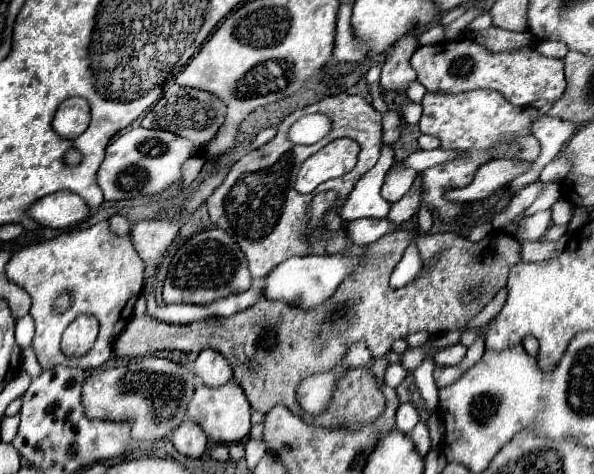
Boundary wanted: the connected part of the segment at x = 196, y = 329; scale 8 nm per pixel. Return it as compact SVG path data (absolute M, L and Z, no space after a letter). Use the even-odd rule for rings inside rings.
M397 230L393 234L383 236L379 242L371 246L353 246L345 256L365 254L369 258L367 264L359 266L359 270L355 270L355 274L351 274L339 286L335 296L315 310L301 310L287 302L261 298L255 306L251 306L245 312L239 312L229 318L211 318L209 322L199 320L191 324L167 324L145 314L143 318L133 318L125 326L125 330L119 334L115 342L113 354L147 356L157 350L179 350L199 354L209 346L227 358L229 366L233 368L233 380L243 388L253 410L265 414L273 406L283 404L307 424L323 428L343 426L347 430L363 428L385 410L385 398L371 370L360 367L349 369L347 376L341 378L341 386L337 388L329 410L319 418L311 418L303 412L303 408L299 408L295 398L299 382L309 374L329 370L335 362L339 362L339 358L343 358L347 346L351 346L357 340L365 340L371 356L377 360L391 350L391 344L397 338L405 338L407 334L429 332L431 336L437 336L465 326L505 286L511 266L521 262L521 246L509 234L499 234L489 245L485 245L488 244L486 238L477 244L471 244L465 238L455 238L451 232L435 236L421 234L417 238L421 260L439 254L439 262L425 276L405 284L403 288L391 288L391 270L401 260L411 238L411 232ZM477 288L477 300L461 300L465 292ZM251 358L259 364L257 370L251 370L247 366Z

